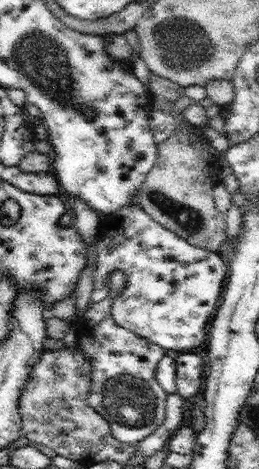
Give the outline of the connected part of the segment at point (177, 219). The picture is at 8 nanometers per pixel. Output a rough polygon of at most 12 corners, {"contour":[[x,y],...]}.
{"contour":[[150,74],[153,109],[181,116],[135,202],[210,252],[225,251],[214,204],[222,159],[173,103],[183,89]]}

